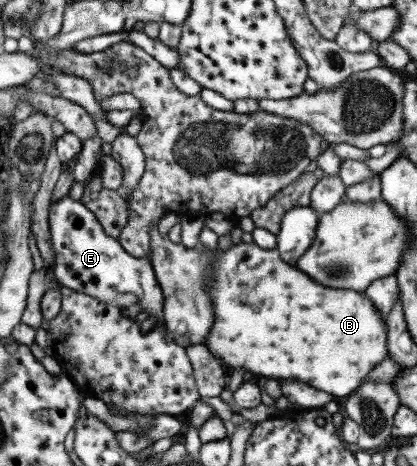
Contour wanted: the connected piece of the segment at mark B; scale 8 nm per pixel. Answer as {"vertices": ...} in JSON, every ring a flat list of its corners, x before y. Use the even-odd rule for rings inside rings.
{"vertices":[[241,241,222,254,202,245,196,248,210,260,208,296,215,318,204,345,223,367,243,368,255,376,283,382,307,382,342,399,361,384,369,368,386,357,384,319,361,294,323,288,283,262,275,249,262,249,255,243]]}

